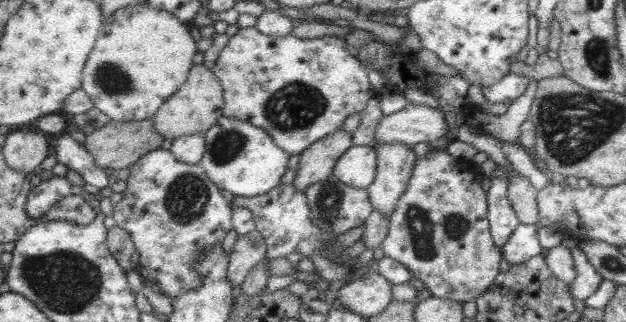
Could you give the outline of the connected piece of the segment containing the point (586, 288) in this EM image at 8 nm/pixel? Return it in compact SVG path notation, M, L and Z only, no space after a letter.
M578 246L571 249L571 256L574 262L576 279L572 280L570 286L567 287L572 300L578 300L582 304L597 290L602 278L594 271Z

